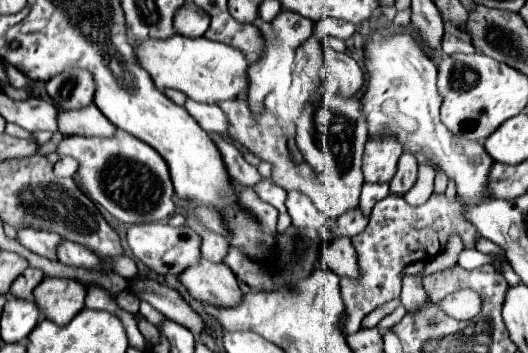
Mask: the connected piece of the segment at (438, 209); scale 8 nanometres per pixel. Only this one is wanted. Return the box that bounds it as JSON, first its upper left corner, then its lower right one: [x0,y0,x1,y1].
[341,192,481,334]

